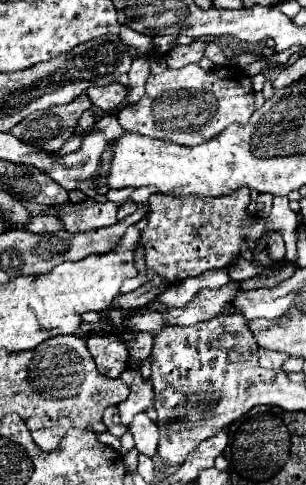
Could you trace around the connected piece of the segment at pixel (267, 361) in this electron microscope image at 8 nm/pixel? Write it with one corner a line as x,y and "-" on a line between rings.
260,348
258,354
260,354
260,364
264,368
270,368
270,370
280,370
280,366
288,360
288,354
274,352
274,350
268,350
268,348

